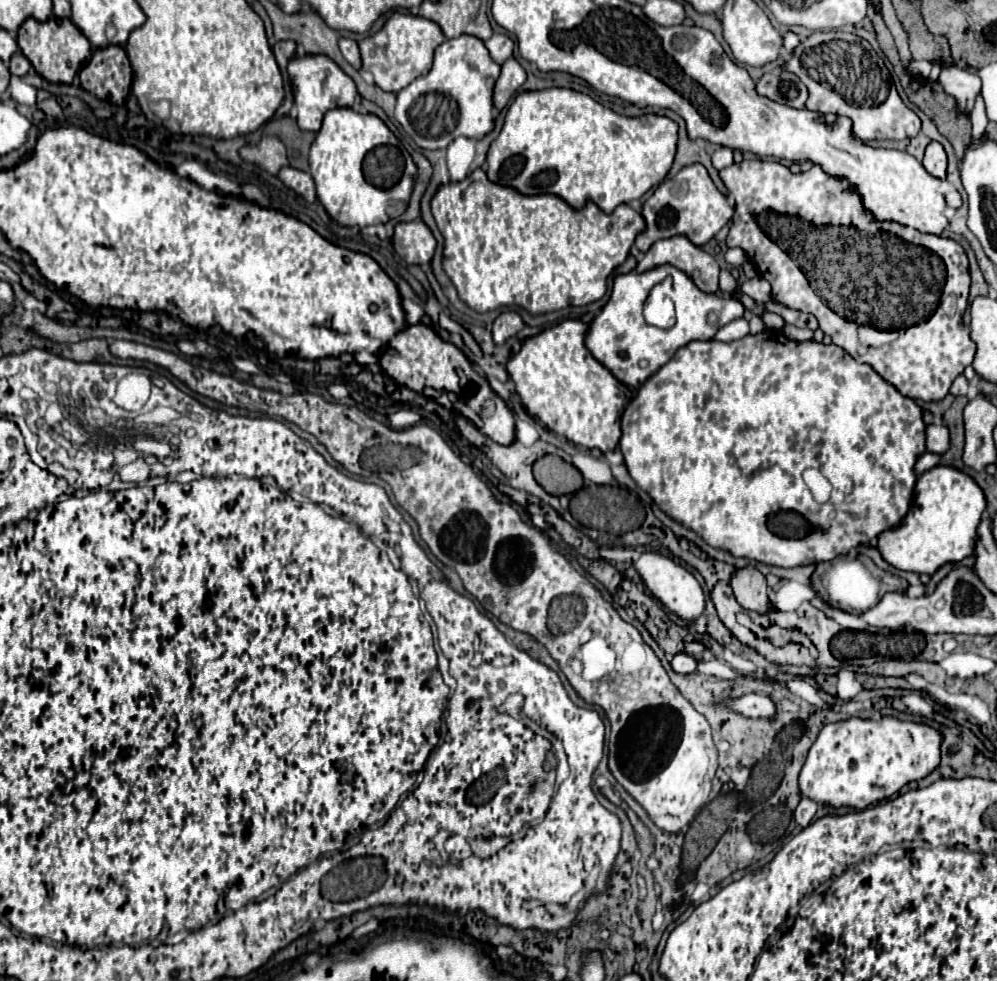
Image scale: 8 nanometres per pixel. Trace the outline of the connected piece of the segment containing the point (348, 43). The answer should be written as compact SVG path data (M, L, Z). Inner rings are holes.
M339 38L339 50L341 50L343 58L345 58L351 66L359 68L359 46L357 46L355 40L351 40L351 38Z

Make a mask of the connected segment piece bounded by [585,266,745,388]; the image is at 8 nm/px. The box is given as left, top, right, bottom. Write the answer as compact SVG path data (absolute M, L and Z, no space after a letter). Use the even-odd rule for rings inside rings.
M659 266L649 272L629 272L615 278L611 298L601 314L593 320L587 332L587 348L589 352L625 386L639 388L647 378L651 378L663 364L671 360L671 356L685 344L693 340L713 340L719 328L741 318L745 314L745 306L739 300L721 300L715 294L701 292L693 280L677 270L675 266ZM667 276L673 278L673 306L675 306L675 324L667 330L651 326L643 318L643 306L653 286L661 284Z

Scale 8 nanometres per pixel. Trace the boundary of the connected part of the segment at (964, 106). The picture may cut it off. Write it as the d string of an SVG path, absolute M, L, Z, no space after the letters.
M951 66L941 72L937 82L945 88L947 94L951 94L957 100L961 112L969 114L973 110L973 102L975 102L975 96L979 94L979 86L981 86L981 80L977 74L969 74L965 70Z

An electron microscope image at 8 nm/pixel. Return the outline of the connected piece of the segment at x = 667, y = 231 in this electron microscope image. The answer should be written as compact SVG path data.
M691 164L681 168L671 180L661 182L655 192L643 204L643 218L647 228L635 240L639 252L647 252L653 242L671 238L671 236L687 236L695 246L707 244L733 216L733 208L727 198L715 188L707 170L701 164Z

